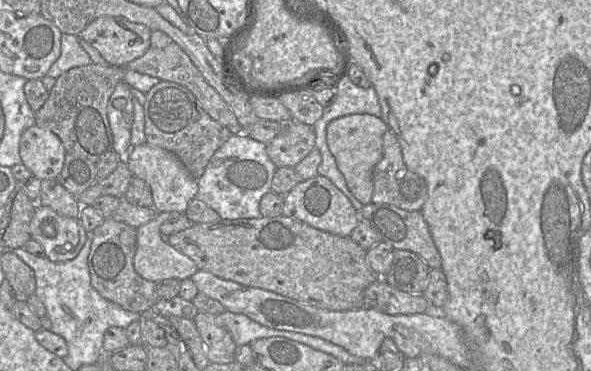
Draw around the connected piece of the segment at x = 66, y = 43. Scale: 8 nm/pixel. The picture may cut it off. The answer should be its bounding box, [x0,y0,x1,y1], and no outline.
[46,33,92,78]

